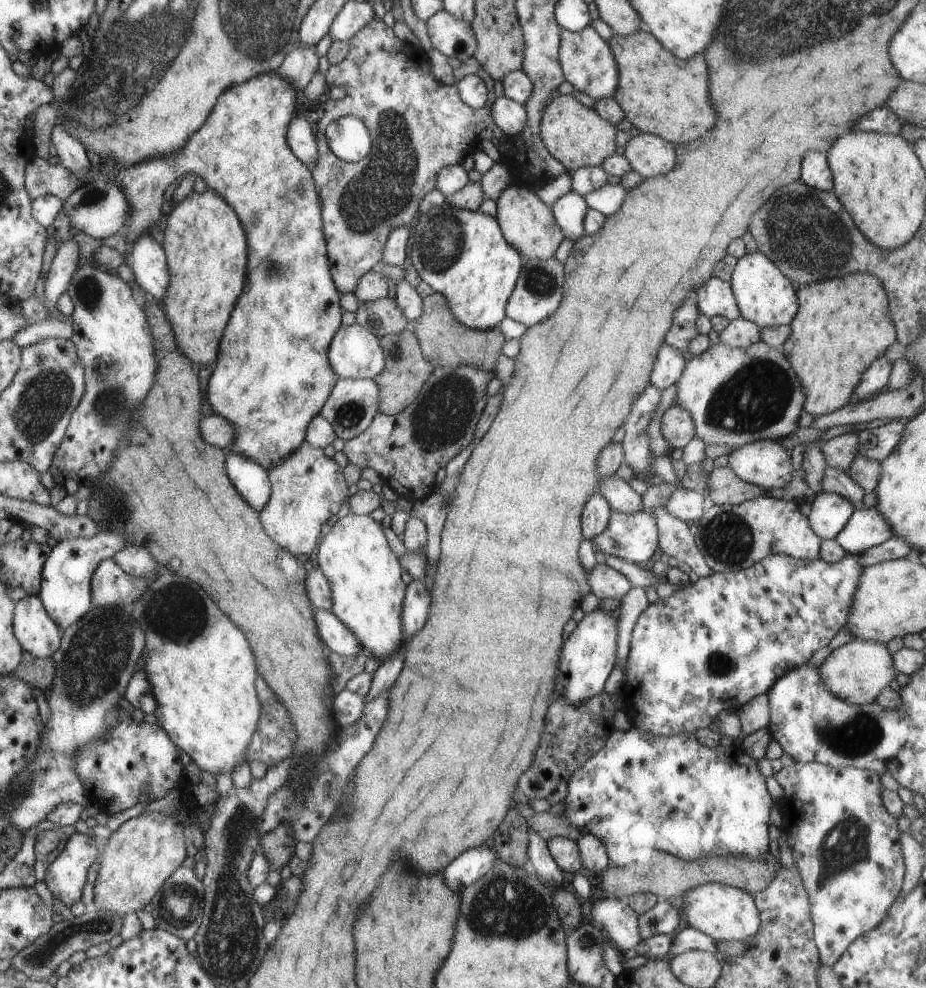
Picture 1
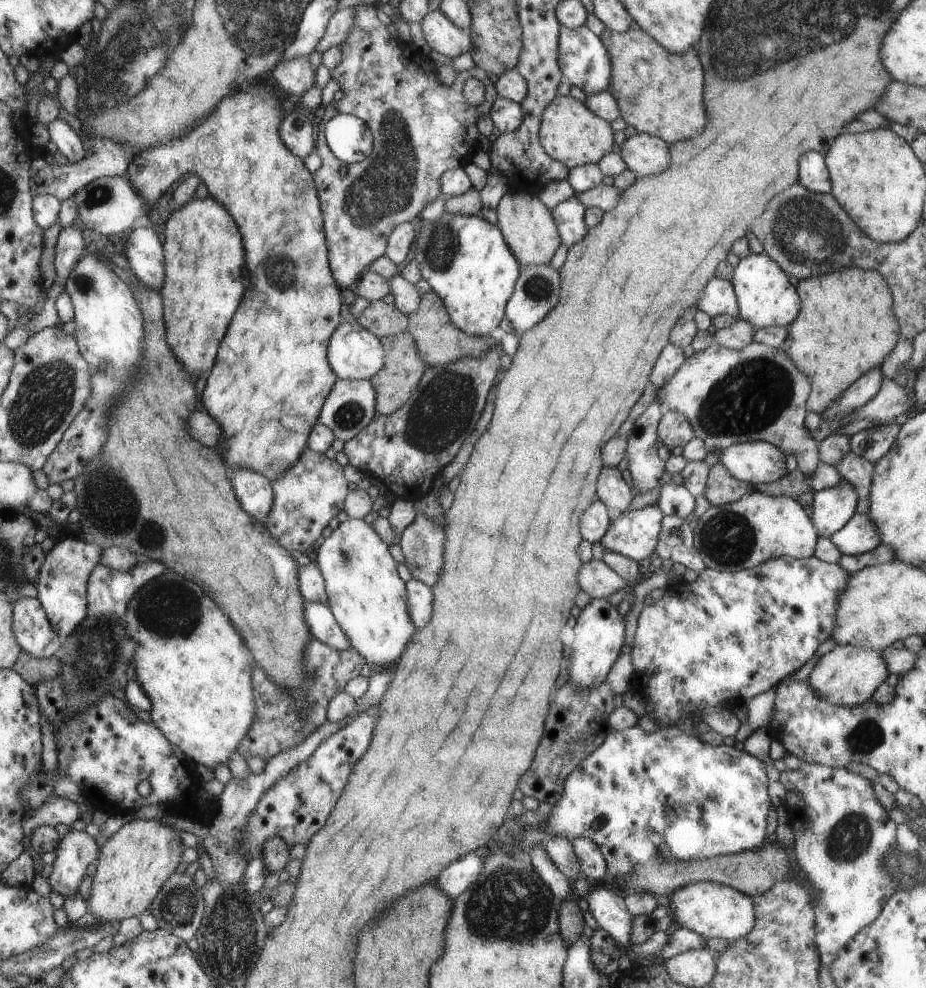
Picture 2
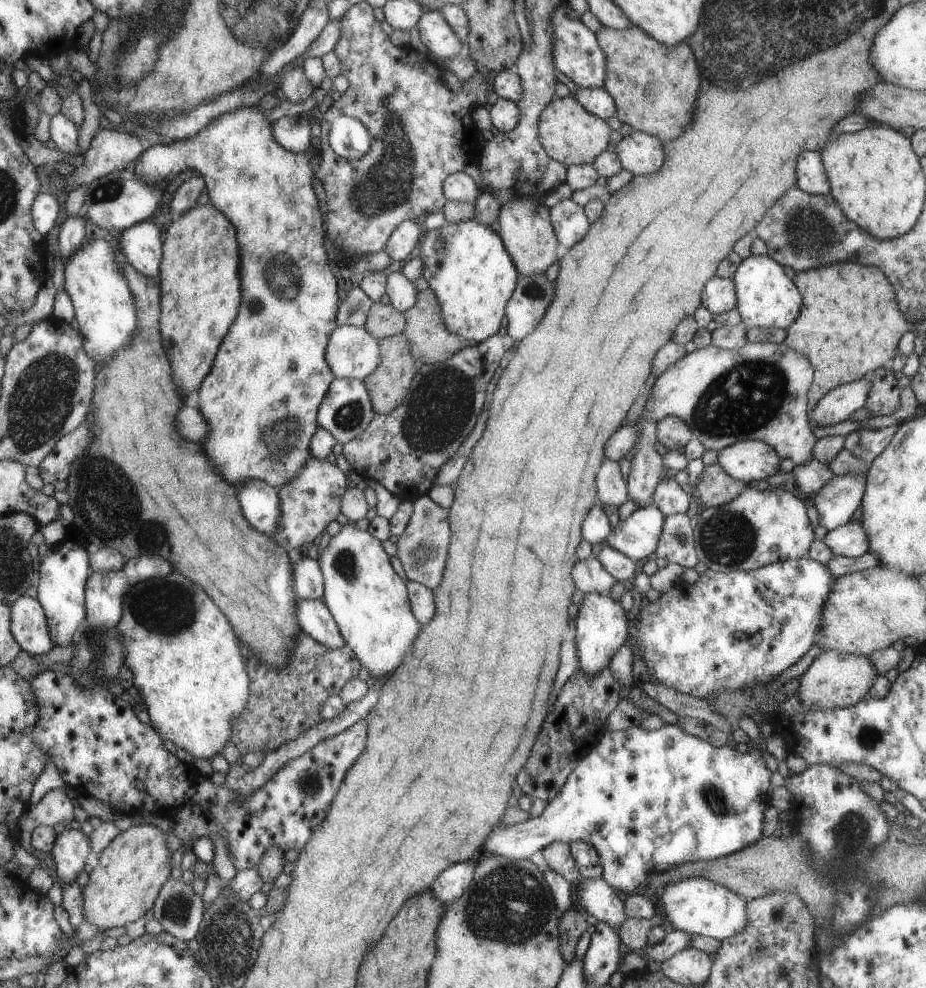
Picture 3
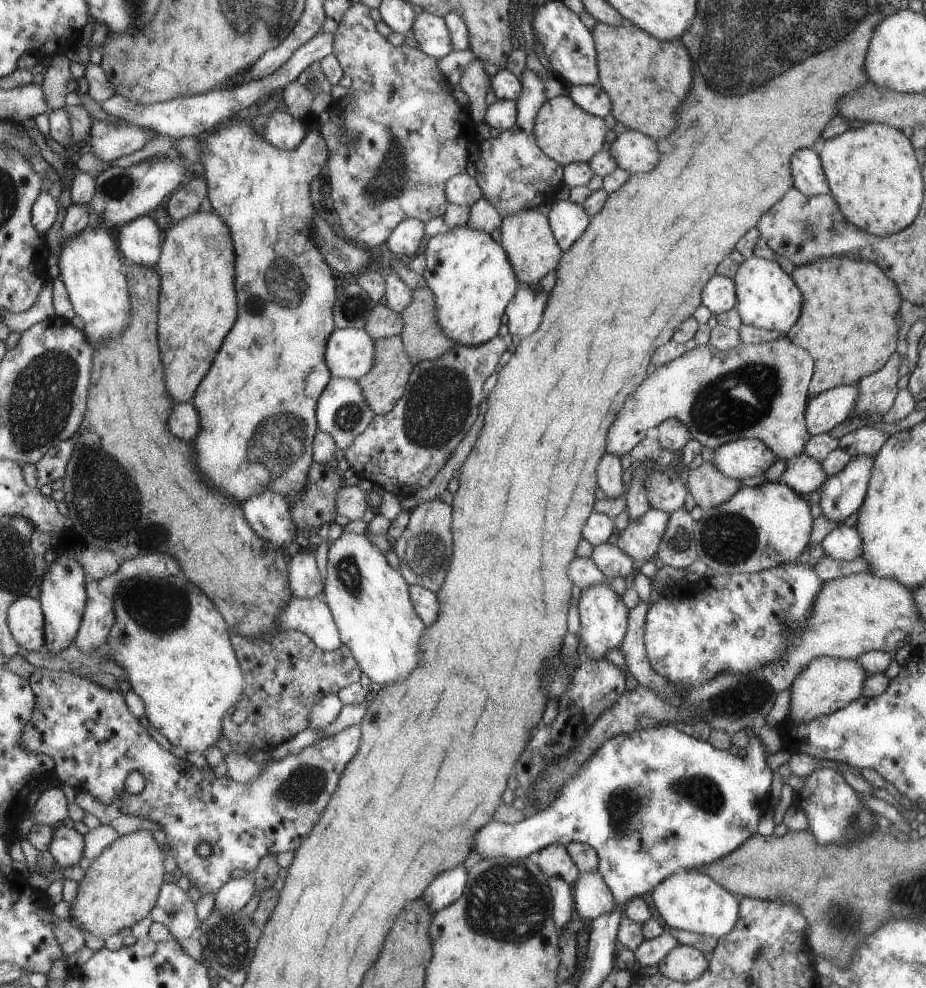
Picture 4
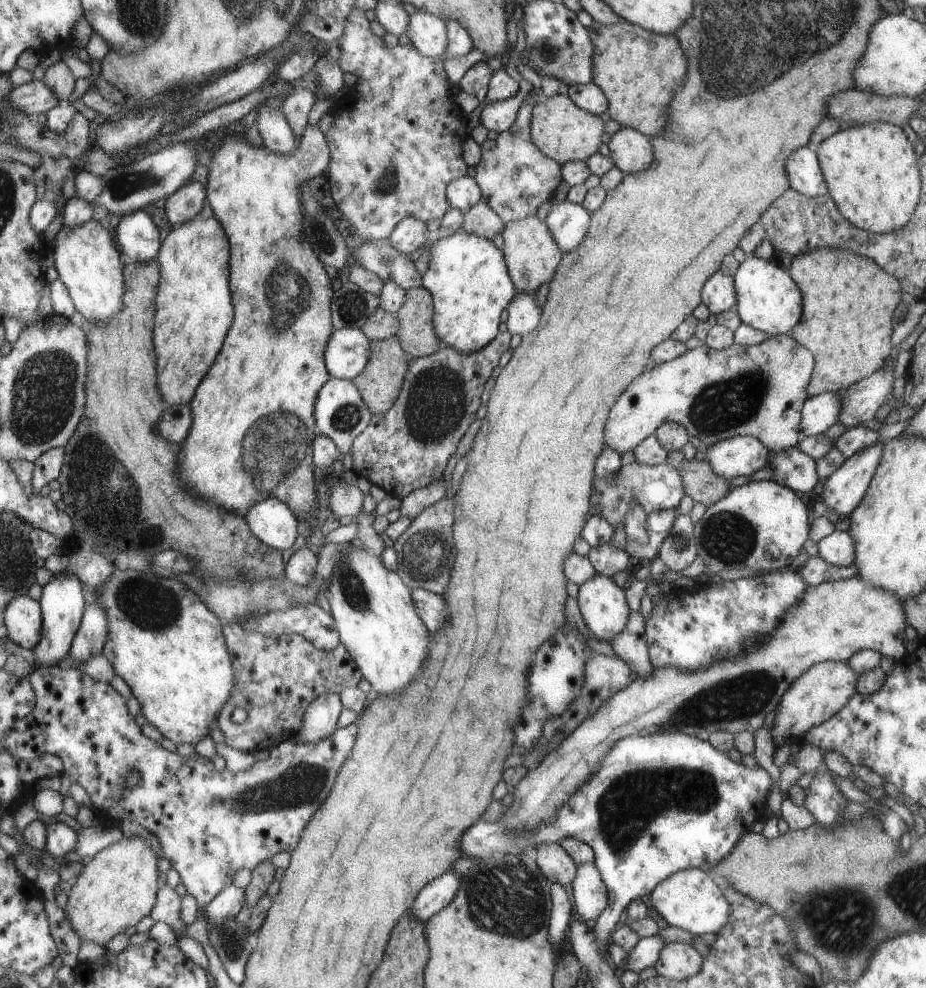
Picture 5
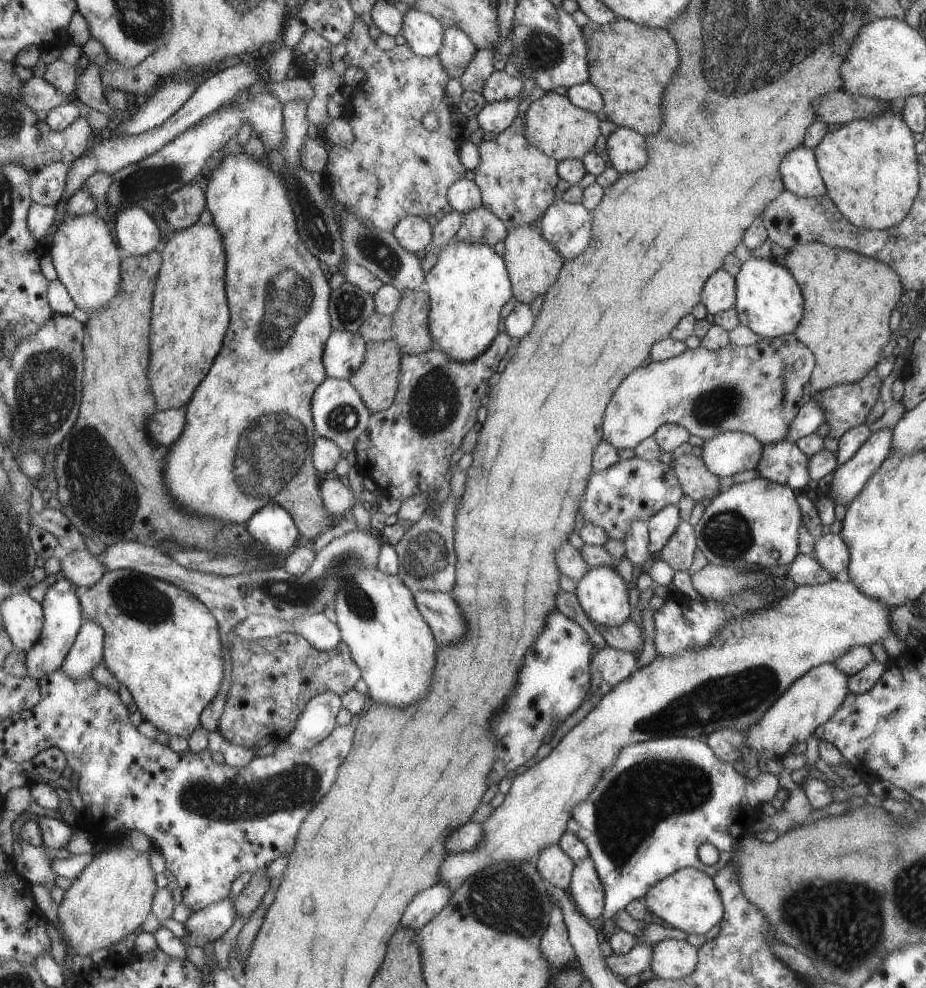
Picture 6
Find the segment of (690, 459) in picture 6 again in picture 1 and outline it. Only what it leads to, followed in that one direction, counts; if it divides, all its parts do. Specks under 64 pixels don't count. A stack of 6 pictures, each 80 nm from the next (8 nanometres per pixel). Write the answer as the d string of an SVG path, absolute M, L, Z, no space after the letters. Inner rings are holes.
M715 467L706 479L706 489L713 505L734 506L767 494L763 487L748 484L737 478L733 470L728 467Z

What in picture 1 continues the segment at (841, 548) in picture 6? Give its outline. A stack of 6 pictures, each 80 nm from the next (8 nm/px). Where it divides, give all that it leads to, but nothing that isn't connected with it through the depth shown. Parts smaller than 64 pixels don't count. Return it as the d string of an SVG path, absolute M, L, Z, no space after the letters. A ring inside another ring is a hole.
M860 505L833 539L846 550L846 554L859 555L891 536L890 526L877 512L877 506L864 508Z

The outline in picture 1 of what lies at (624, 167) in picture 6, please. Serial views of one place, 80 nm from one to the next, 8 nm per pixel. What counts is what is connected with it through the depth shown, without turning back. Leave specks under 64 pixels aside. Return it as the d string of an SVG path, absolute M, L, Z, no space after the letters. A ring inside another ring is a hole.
M648 133L633 136L625 144L623 156L629 162L631 171L643 179L669 172L675 162L673 146Z

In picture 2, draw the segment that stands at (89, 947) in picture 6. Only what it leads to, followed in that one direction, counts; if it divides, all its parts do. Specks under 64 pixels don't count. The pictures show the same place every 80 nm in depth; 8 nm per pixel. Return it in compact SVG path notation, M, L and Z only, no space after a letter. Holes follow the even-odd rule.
M132 819L119 832L116 832L102 847L99 866L92 877L92 885L87 902L89 912L102 923L120 923L130 916L139 917L147 913L161 888L171 876L177 866L181 864L181 839L179 832L165 826L158 819Z

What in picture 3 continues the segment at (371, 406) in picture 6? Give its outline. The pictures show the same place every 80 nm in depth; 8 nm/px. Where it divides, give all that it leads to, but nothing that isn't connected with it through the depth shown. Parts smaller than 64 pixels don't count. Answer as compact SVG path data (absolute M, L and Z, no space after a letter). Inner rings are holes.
M403 332L383 337L379 340L380 362L372 373L369 373L363 382L367 386L372 409L375 414L391 413L397 405L400 405L405 393L408 392L408 386L412 382L413 375L416 373L417 366L415 359L410 354L408 338Z

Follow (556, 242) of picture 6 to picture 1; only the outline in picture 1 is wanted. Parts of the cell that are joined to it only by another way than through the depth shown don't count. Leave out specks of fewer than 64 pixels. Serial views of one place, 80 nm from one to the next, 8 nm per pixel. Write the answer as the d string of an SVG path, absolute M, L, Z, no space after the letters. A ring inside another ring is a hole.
M569 190L552 206L552 214L556 219L557 227L561 228L561 234L565 238L575 241L584 235L584 218L589 206L581 194Z

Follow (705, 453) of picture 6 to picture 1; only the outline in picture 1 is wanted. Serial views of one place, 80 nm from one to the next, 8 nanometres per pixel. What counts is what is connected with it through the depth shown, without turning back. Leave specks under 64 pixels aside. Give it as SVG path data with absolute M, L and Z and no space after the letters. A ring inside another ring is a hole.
M766 439L734 448L727 455L726 467L740 480L765 491L784 487L797 473L791 465L790 451Z

